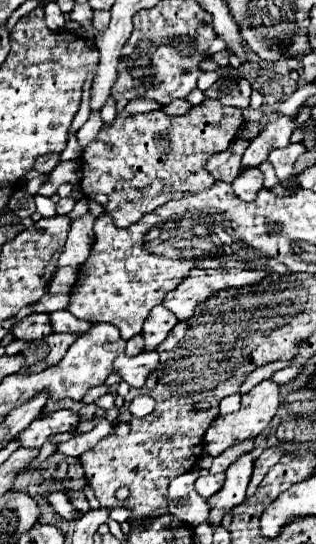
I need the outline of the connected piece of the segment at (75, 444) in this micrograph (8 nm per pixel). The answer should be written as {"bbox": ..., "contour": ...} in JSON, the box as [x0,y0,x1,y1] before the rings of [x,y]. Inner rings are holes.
{"bbox":[57,421,113,457],"contour":[[[101,421],[93,431],[75,435],[75,437],[71,437],[69,441],[59,443],[59,445],[57,445],[57,451],[61,451],[63,455],[79,457],[79,455],[83,455],[87,449],[93,449],[103,437],[107,437],[107,435],[111,433],[111,429],[113,429],[113,425],[111,425],[109,421]]]}

